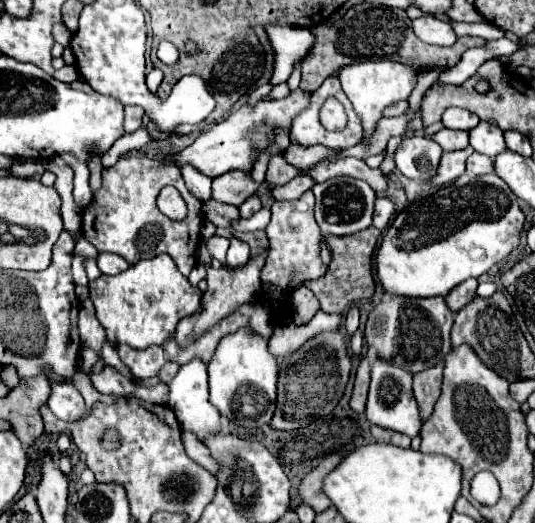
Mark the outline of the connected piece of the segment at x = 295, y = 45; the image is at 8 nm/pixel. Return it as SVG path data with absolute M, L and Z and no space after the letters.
M267 24L265 30L275 50L275 72L271 78L271 84L275 86L287 82L293 64L305 58L305 54L313 46L313 34L307 28L293 28L279 24Z

